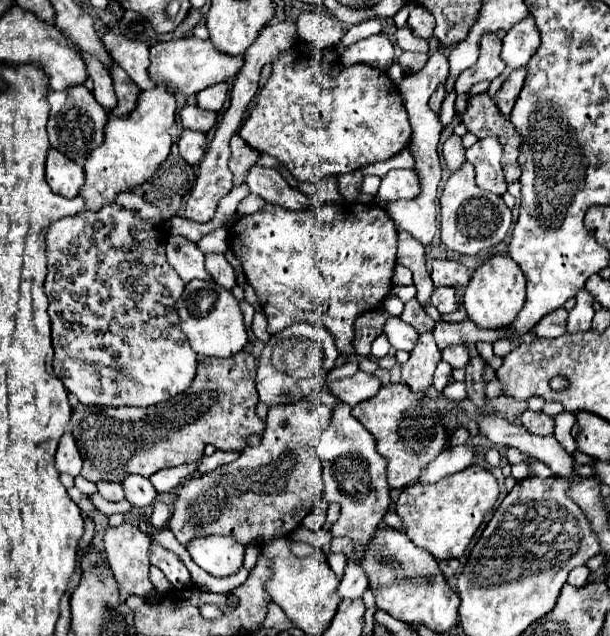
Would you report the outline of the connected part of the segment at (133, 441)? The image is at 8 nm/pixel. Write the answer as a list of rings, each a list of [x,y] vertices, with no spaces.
[[[239,351],[229,359],[203,359],[197,375],[183,395],[153,407],[89,407],[77,405],[71,415],[71,435],[83,457],[81,475],[87,481],[121,483],[131,473],[149,477],[165,467],[197,461],[207,443],[217,449],[245,449],[247,435],[263,433],[265,423],[257,417],[255,357]]]

